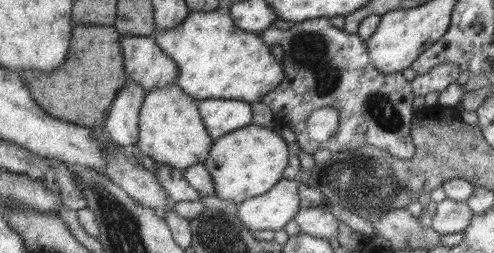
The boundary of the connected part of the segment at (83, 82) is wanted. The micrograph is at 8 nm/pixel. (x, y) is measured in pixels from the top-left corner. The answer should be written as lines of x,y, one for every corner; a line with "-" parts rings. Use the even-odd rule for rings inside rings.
73,24
67,57
55,71
21,69
19,77
33,101
49,115
87,129
101,127
114,95
127,81
119,37
113,26

